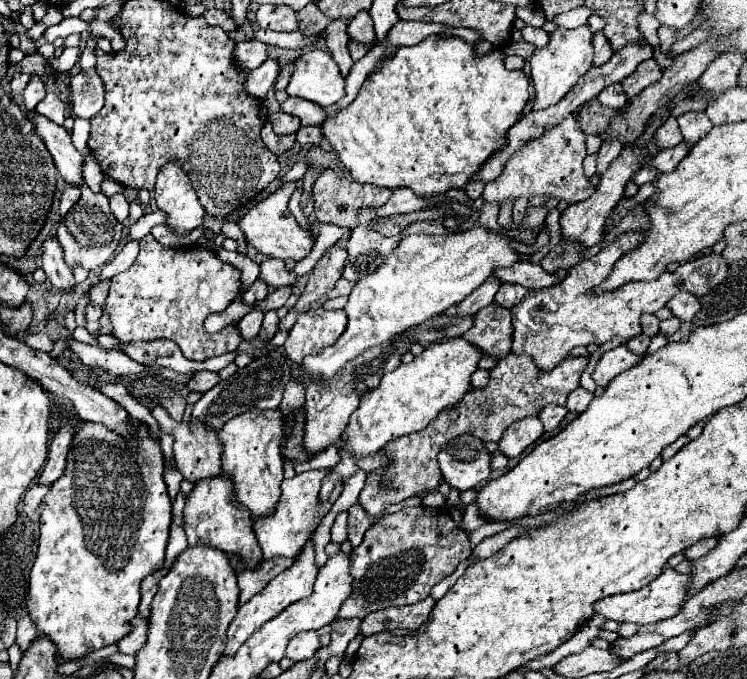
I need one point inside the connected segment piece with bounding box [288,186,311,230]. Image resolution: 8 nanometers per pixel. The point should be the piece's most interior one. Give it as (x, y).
(294, 203)

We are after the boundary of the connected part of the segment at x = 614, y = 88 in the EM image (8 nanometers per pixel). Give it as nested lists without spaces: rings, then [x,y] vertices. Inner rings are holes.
[[[618,83],[618,85],[610,85],[610,87],[602,89],[602,93],[598,95],[598,101],[610,109],[624,109],[624,105],[628,103],[628,97],[622,91],[622,85]]]

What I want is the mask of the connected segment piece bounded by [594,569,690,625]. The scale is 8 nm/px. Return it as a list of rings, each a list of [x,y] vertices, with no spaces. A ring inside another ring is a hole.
[[[666,569],[658,579],[654,579],[650,585],[638,591],[600,599],[598,603],[594,603],[594,613],[618,623],[636,623],[636,625],[648,625],[648,623],[668,619],[676,615],[682,609],[682,603],[688,599],[688,581],[690,581],[690,575],[680,575],[674,569]]]

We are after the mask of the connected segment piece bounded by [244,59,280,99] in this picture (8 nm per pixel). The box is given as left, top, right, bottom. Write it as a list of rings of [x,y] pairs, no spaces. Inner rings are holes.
[[[268,59],[266,63],[262,63],[262,67],[254,69],[248,73],[248,79],[246,79],[246,91],[254,97],[266,97],[268,89],[276,83],[276,77],[278,77],[278,71],[280,71],[280,65],[276,59]]]

